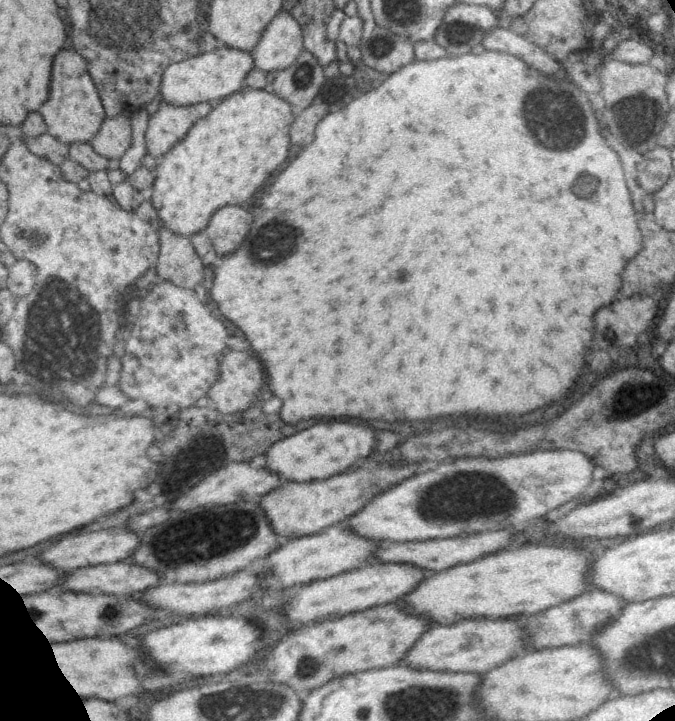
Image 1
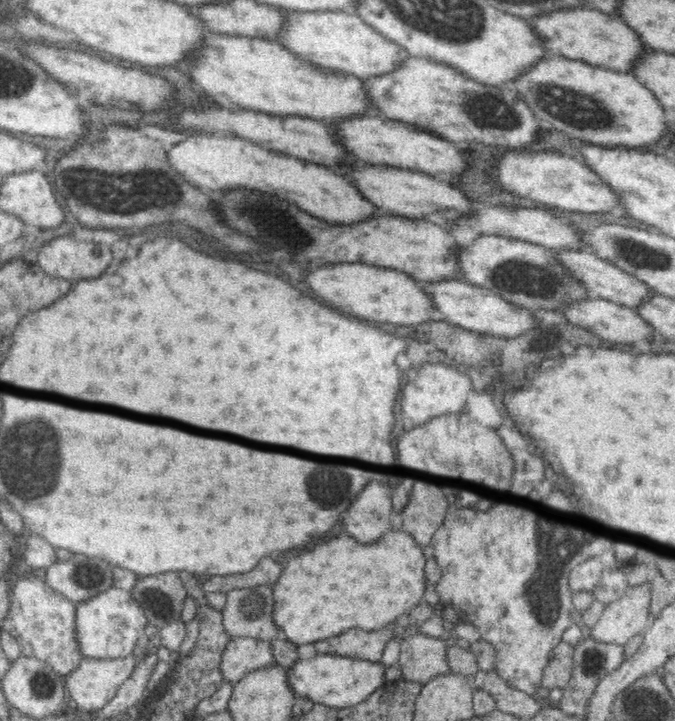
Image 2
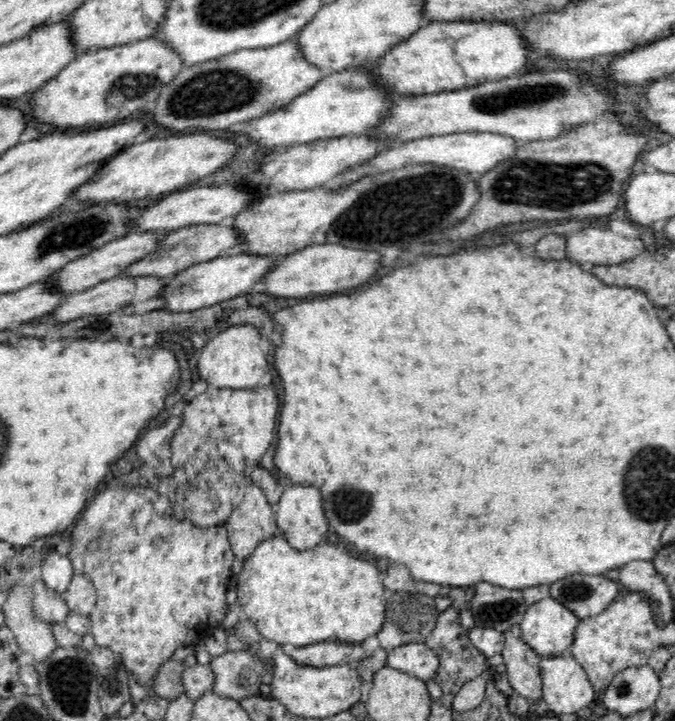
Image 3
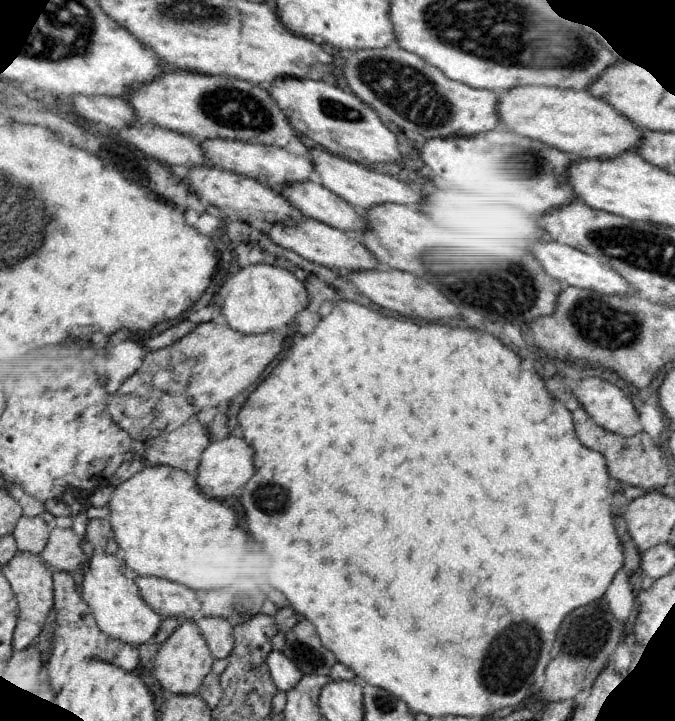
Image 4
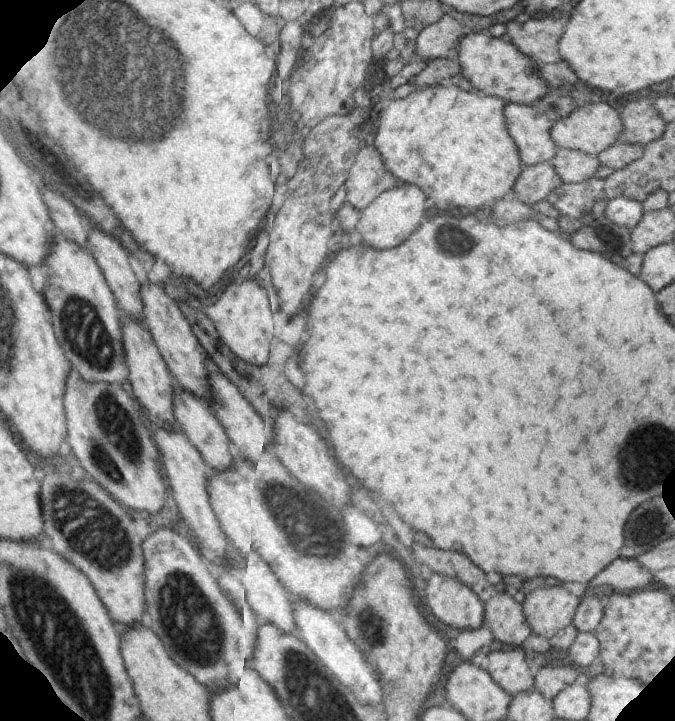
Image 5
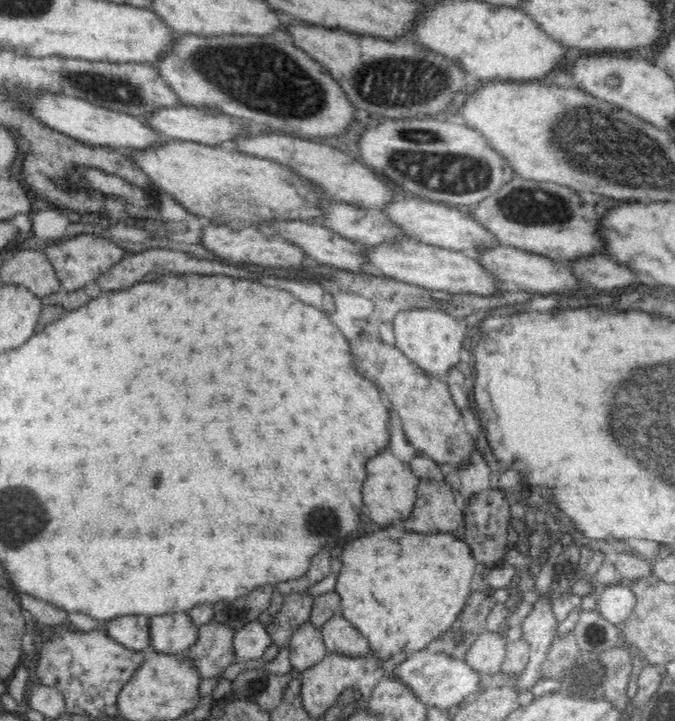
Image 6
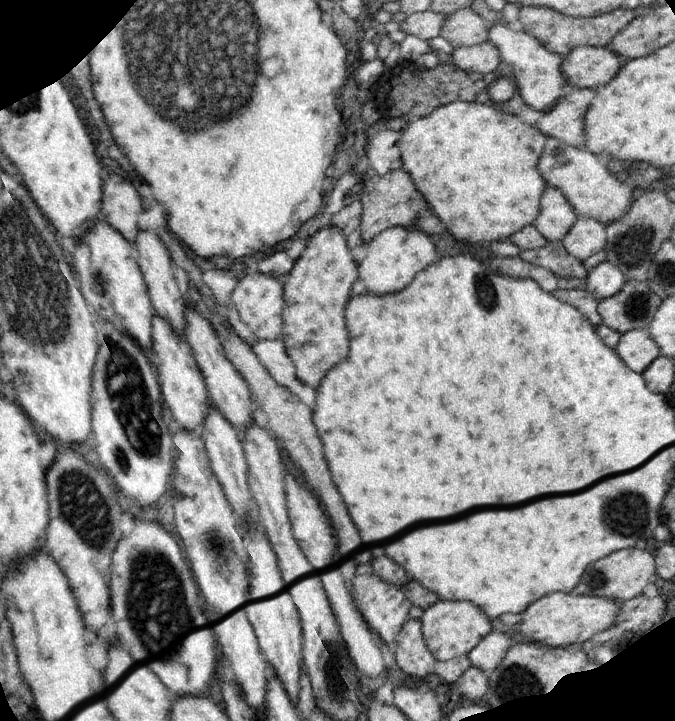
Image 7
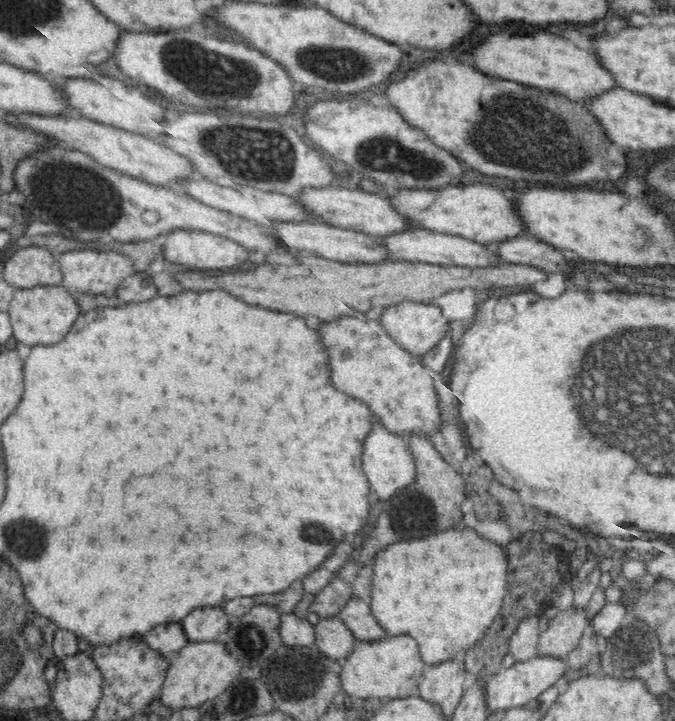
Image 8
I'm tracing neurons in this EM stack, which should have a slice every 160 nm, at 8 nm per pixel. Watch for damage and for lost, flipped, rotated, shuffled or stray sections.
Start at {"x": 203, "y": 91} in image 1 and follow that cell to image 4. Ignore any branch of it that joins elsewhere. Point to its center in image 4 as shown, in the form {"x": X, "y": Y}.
{"x": 119, "y": 610}

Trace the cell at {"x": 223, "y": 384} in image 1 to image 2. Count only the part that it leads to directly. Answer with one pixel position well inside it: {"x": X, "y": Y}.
{"x": 438, "y": 390}

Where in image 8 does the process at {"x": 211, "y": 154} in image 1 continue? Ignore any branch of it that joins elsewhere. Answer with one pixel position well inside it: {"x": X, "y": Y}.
{"x": 448, "y": 592}

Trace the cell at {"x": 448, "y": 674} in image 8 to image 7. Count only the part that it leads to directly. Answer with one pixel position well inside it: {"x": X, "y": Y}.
{"x": 565, "y": 123}

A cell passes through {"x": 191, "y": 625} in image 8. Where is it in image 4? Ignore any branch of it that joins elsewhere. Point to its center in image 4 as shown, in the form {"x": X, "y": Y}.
{"x": 341, "y": 705}

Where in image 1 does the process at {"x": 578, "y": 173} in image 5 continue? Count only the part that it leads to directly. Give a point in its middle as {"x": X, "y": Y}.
{"x": 280, "y": 45}

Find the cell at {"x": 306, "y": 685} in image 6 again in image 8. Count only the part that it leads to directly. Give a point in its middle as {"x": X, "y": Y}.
{"x": 389, "y": 670}

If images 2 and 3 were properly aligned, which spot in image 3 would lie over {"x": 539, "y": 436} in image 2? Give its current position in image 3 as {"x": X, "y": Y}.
{"x": 135, "y": 416}

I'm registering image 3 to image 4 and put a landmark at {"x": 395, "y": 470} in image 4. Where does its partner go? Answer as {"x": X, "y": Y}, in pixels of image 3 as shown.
{"x": 448, "y": 429}

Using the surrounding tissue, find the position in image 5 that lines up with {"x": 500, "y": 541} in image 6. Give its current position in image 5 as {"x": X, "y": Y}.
{"x": 343, "y": 108}

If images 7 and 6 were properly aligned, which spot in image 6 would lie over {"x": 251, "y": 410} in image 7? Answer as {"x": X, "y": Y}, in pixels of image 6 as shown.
{"x": 341, "y": 257}

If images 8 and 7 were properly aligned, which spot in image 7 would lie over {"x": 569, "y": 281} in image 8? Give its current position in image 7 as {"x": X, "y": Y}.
{"x": 132, "y": 193}

